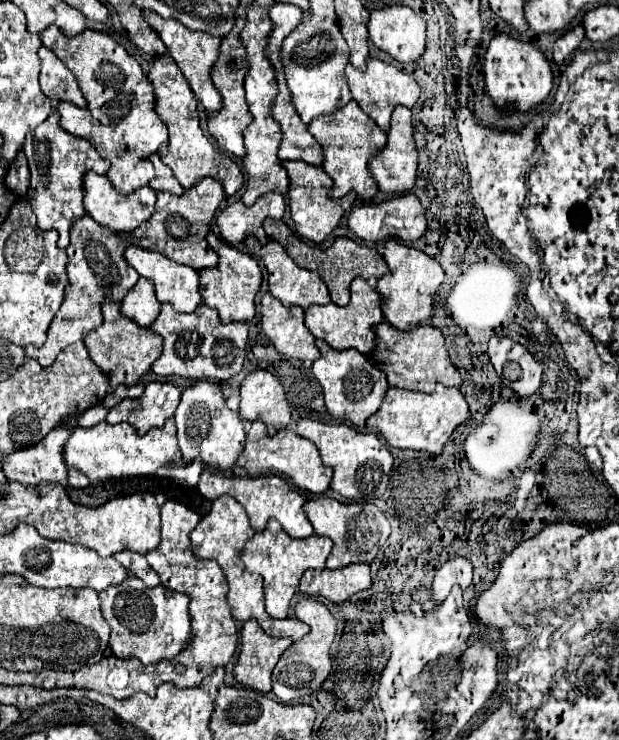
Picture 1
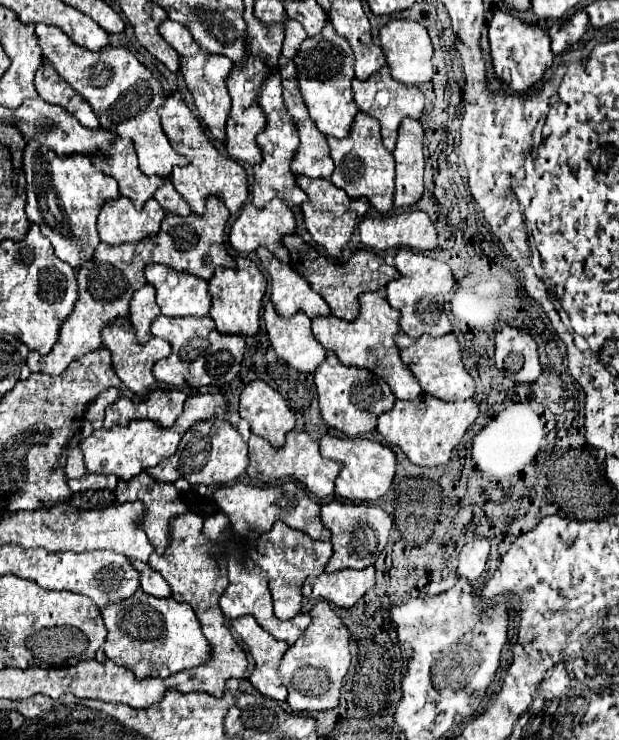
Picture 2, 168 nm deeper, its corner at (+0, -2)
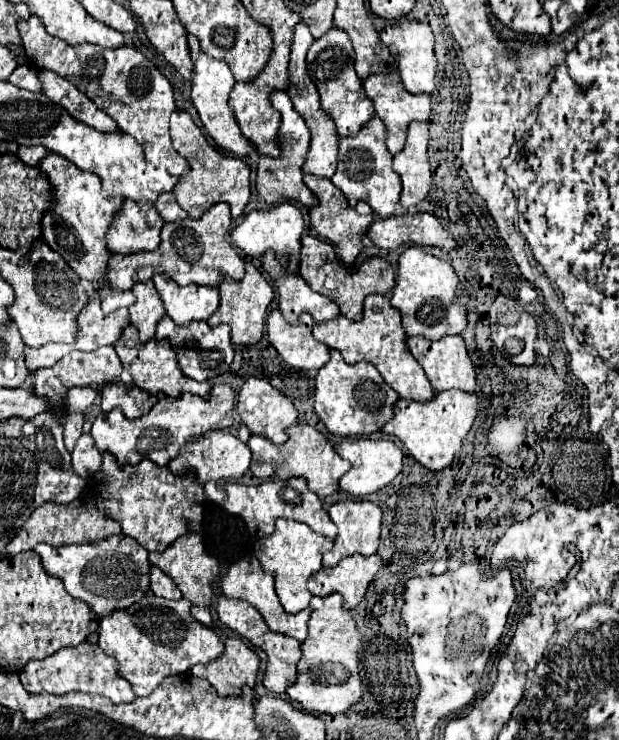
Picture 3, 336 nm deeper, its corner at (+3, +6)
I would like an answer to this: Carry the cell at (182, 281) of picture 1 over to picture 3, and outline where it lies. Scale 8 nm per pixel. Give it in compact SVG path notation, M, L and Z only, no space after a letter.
M160 275L152 277L152 281L164 303L166 315L170 319L174 319L174 323L178 323L178 325L186 325L188 321L206 321L218 309L218 291L216 289L208 289L206 285L180 287L180 285L176 285L176 281L168 281L166 277L160 277Z

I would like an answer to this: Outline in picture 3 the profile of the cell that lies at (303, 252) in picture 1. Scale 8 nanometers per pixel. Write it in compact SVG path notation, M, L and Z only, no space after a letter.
M304 235L302 237L302 249L300 249L300 277L320 295L330 297L334 303L338 303L340 313L348 319L358 321L362 317L362 303L364 297L370 293L380 293L384 295L388 289L394 287L394 269L388 261L380 257L372 257L364 261L358 267L348 267L340 261L338 251L334 245L320 241L318 237Z

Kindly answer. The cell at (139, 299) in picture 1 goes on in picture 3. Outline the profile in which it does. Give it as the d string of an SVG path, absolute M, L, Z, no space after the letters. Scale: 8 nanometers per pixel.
M152 281L136 283L132 287L132 293L136 297L136 303L130 305L130 323L140 331L140 341L146 343L154 337L156 323L160 317L164 317L164 307Z

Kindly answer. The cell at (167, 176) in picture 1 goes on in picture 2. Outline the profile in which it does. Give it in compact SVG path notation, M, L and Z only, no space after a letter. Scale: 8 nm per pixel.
M165 181L163 189L159 189L159 193L155 193L155 199L165 211L169 211L173 215L181 215L181 217L191 215L189 205L183 201L183 197L179 197L179 193L175 193L171 181Z

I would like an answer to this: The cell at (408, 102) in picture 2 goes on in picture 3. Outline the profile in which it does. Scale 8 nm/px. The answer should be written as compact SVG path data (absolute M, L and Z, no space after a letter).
M396 71L366 77L366 79L362 81L362 87L364 87L366 95L370 97L370 101L374 103L376 115L378 115L378 117L384 121L384 125L386 125L386 131L388 131L388 137L386 137L388 151L390 151L392 155L396 155L396 153L404 147L408 123L410 123L410 121L428 121L428 117L430 117L430 95L426 95L426 93L420 93L420 95L408 93L408 91L404 89L404 85L402 85L402 81L400 81L400 77L398 77Z

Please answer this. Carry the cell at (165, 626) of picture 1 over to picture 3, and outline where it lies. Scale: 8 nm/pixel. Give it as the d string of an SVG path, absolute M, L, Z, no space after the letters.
M144 595L136 605L116 609L112 615L102 617L98 635L102 651L118 659L120 675L132 683L134 693L140 697L152 693L162 679L186 673L192 665L208 663L224 651L222 637L190 615L190 603L186 599L170 601L156 595Z

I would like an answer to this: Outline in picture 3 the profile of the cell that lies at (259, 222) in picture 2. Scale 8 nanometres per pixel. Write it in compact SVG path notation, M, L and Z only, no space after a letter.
M280 203L274 205L270 209L254 209L250 211L244 221L232 229L230 239L232 243L242 249L246 255L258 257L262 255L266 249L272 249L276 253L276 259L284 265L284 269L298 273L298 259L300 259L300 237L304 233L304 219L302 213L296 205L292 203Z

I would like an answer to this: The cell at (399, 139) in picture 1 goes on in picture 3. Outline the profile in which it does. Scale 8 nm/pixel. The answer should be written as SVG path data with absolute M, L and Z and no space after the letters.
M412 121L412 125L408 125L404 149L394 155L394 171L402 179L400 205L404 209L412 209L414 205L418 205L432 187L432 171L426 155L426 141L428 125L422 121Z

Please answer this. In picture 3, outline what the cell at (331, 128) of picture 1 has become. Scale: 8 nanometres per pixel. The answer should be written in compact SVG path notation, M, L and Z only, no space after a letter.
M372 115L372 121L360 129L356 137L342 137L338 147L338 169L332 177L332 183L344 193L348 203L354 207L358 201L366 201L372 211L388 217L394 213L394 207L400 199L400 175L392 169L392 155L386 149L386 127Z

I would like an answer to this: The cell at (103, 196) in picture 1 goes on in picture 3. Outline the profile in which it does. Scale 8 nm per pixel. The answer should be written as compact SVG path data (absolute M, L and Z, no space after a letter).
M126 199L120 207L120 211L116 213L116 221L112 221L112 229L108 229L108 237L106 237L106 245L110 251L114 253L138 253L138 251L150 251L156 249L156 245L160 243L160 229L162 229L164 221L162 217L156 213L156 207L144 211L140 209L132 199Z

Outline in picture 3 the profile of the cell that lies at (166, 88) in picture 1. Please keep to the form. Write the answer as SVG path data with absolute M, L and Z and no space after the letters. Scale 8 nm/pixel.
M176 111L170 117L170 137L172 147L190 163L190 171L180 177L180 183L174 189L180 207L186 209L192 219L198 219L204 211L210 209L210 205L226 201L234 219L242 215L250 197L250 167L240 157L220 153L214 145L210 145L186 111Z

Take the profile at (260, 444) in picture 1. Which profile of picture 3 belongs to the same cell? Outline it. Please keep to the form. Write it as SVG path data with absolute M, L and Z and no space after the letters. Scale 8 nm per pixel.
M296 423L296 425L288 427L286 433L288 433L288 441L284 445L274 445L272 441L268 441L266 437L260 437L260 435L250 437L250 441L248 441L248 447L252 451L250 471L262 479L280 475L280 473L284 479L286 477L304 477L308 481L308 489L312 489L320 499L324 499L332 491L336 491L338 479L350 469L348 461L340 459L338 453L332 449L330 441L310 425Z

